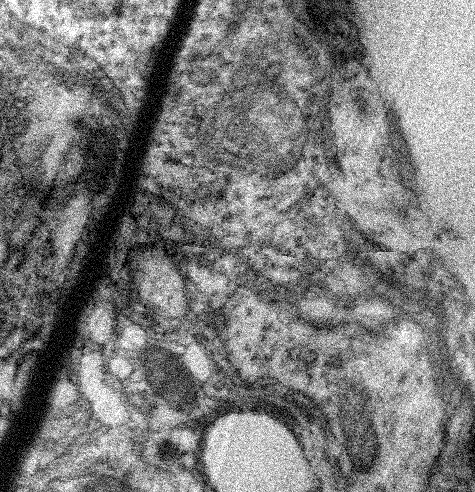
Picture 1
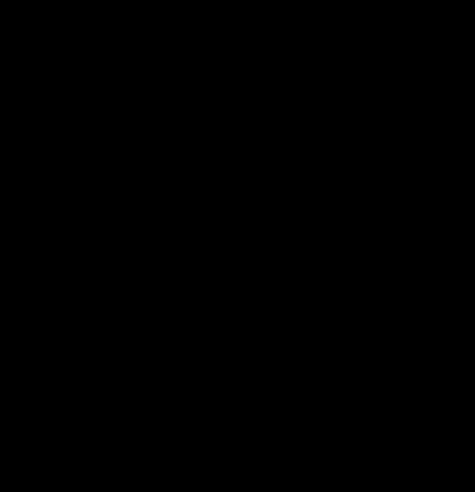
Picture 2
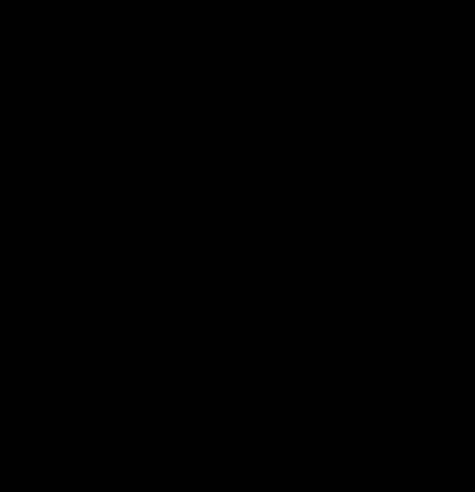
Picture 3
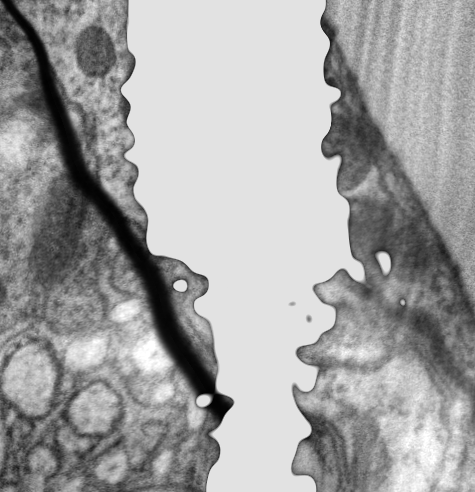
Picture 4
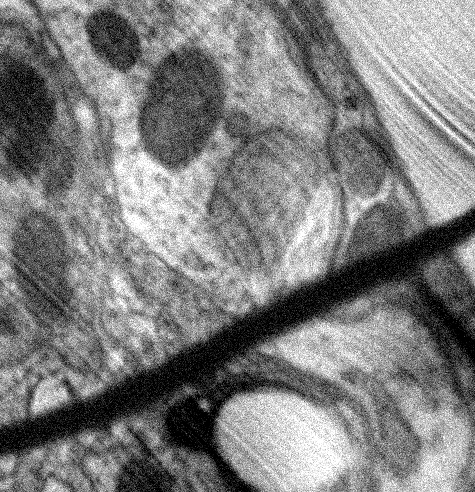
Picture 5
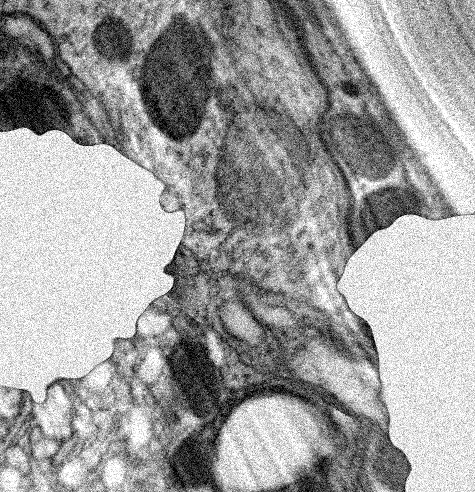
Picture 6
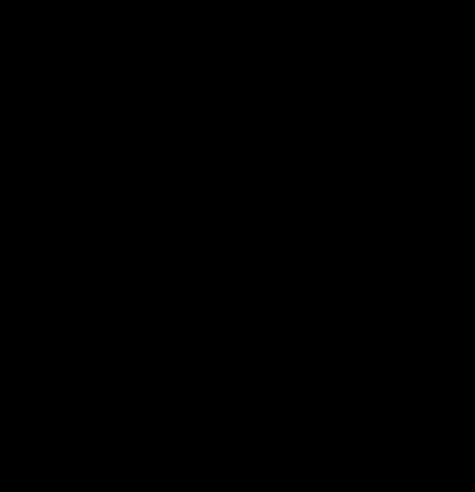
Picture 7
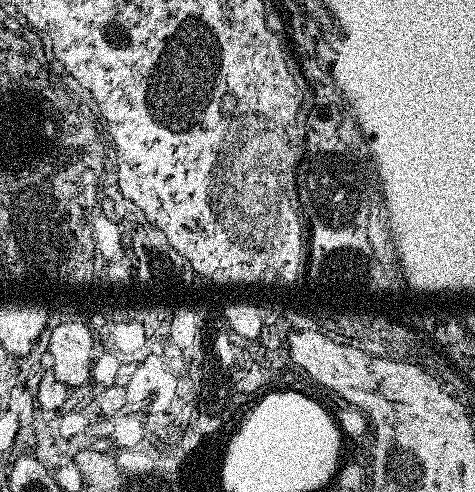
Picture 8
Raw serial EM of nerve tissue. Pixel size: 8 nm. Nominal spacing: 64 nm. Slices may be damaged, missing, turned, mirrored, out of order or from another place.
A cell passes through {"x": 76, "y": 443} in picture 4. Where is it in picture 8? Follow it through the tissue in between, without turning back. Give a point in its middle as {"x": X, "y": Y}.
{"x": 49, "y": 395}

